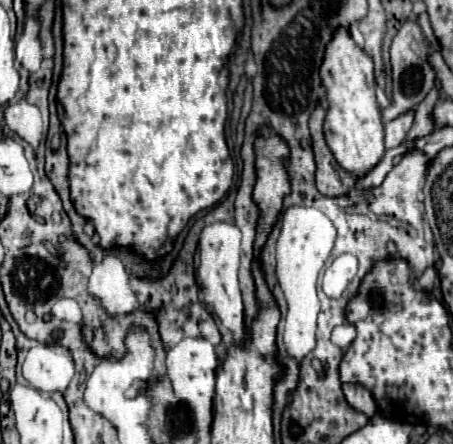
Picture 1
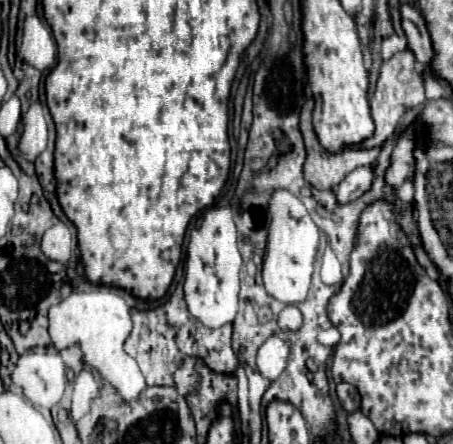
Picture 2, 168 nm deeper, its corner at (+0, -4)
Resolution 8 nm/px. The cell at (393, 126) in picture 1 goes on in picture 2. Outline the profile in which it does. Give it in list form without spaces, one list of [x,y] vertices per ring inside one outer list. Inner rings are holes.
[[[306,100],[304,108],[302,108],[302,116],[300,116],[300,130],[302,130],[304,142],[306,142],[306,152],[308,152],[306,162],[304,162],[304,178],[318,190],[332,190],[354,168],[364,166],[364,164],[374,164],[382,148],[378,146],[378,148],[370,148],[370,150],[330,154],[328,150],[322,148],[322,144],[318,142],[318,136],[314,134],[312,108],[314,108],[314,104],[310,100]]]

